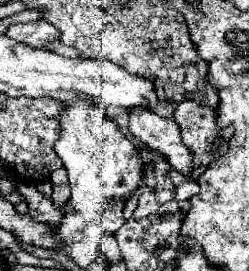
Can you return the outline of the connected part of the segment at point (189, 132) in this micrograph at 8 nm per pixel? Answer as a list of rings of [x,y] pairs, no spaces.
[[[185,100],[177,104],[173,120],[181,128],[181,140],[189,150],[193,152],[193,168],[205,166],[213,160],[213,142],[215,138],[229,138],[233,134],[231,128],[219,130],[215,122],[215,110],[209,106],[203,106],[199,102]]]

